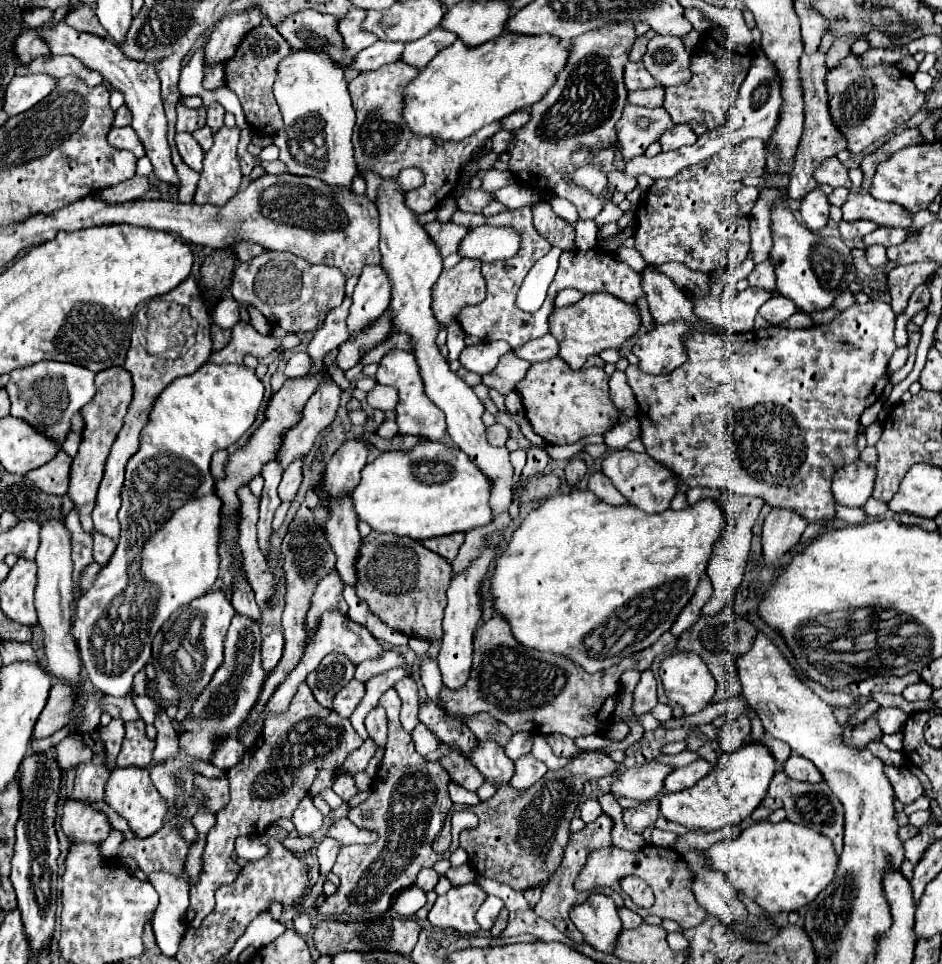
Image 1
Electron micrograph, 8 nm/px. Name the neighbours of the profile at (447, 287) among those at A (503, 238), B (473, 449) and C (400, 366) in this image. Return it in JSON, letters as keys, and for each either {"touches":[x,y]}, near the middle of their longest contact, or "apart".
{"A":{"touches":[473,258]},"B":{"touches":[431,300]},"C":"apart"}

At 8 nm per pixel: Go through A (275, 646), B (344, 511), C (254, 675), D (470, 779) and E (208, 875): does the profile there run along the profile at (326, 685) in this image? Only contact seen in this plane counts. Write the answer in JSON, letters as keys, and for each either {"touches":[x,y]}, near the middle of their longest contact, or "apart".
{"A":"apart","B":"apart","C":"apart","D":"apart","E":{"touches":[315,697]}}

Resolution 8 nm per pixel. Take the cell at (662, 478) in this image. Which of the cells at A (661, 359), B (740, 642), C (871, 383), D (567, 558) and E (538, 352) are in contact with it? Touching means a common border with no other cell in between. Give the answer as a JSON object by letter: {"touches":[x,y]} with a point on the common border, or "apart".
{"A":"apart","B":"apart","C":{"touches":[663,464]},"D":{"touches":[645,511]},"E":"apart"}

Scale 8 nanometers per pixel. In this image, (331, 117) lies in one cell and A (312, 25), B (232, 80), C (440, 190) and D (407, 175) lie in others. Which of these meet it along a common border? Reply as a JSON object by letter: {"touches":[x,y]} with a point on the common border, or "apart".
{"A":{"touches":[321,53]},"B":{"touches":[273,93]},"C":{"touches":[352,128]},"D":"apart"}

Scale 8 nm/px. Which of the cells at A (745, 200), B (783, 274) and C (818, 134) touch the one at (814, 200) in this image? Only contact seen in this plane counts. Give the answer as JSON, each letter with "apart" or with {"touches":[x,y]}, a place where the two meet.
{"A":"apart","B":{"touches":[806,226]},"C":{"touches":[808,192]}}

